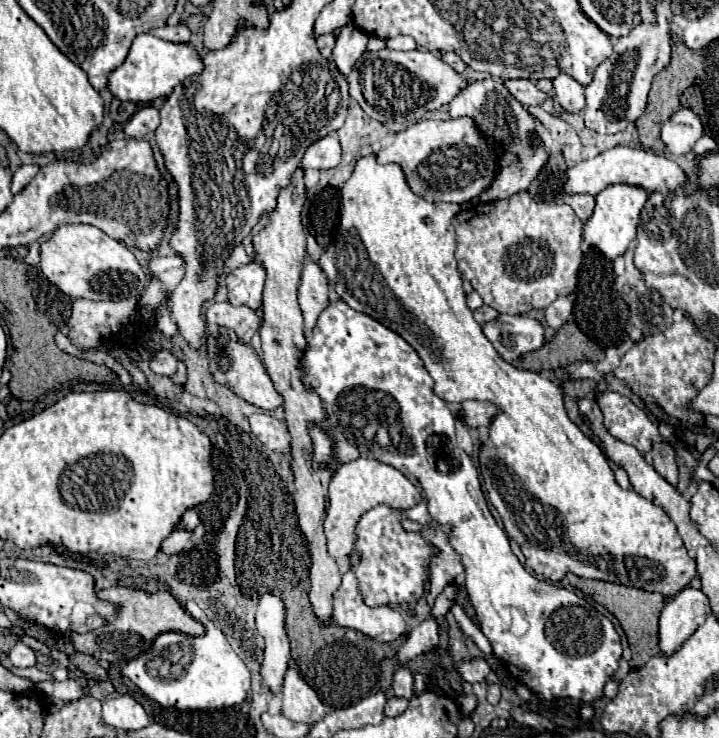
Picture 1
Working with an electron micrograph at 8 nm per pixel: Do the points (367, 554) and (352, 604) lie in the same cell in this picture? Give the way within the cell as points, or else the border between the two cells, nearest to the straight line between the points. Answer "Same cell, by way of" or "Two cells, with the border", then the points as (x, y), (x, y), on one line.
Two cells, with the border (349, 572), (356, 576), (360, 595), (368, 607), (390, 606), (400, 609)

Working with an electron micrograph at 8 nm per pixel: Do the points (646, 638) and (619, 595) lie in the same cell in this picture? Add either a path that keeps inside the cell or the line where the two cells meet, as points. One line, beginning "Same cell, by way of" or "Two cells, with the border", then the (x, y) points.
Same cell, by way of (636, 616)

